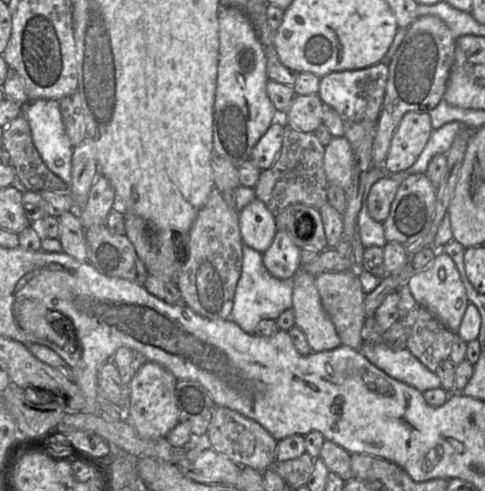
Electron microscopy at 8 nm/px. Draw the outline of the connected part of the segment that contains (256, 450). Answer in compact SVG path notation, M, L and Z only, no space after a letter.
M214 406L205 443L241 467L263 472L274 462L277 440L258 422L223 406Z

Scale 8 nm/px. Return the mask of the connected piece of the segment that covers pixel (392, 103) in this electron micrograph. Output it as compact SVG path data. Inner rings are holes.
M433 15L420 16L405 30L405 36L389 63L389 76L381 113L376 125L372 161L381 166L393 134L407 112L429 112L443 99L456 48L456 37L448 25Z

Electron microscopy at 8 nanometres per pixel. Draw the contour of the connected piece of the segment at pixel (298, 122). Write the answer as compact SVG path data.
M318 94L296 95L282 120L292 128L306 133L314 133L323 124L326 109Z

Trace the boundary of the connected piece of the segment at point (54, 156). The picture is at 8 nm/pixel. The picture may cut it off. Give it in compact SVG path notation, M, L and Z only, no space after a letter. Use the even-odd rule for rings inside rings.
M34 100L24 106L24 112L41 159L51 172L69 186L73 146L65 131L59 101Z

